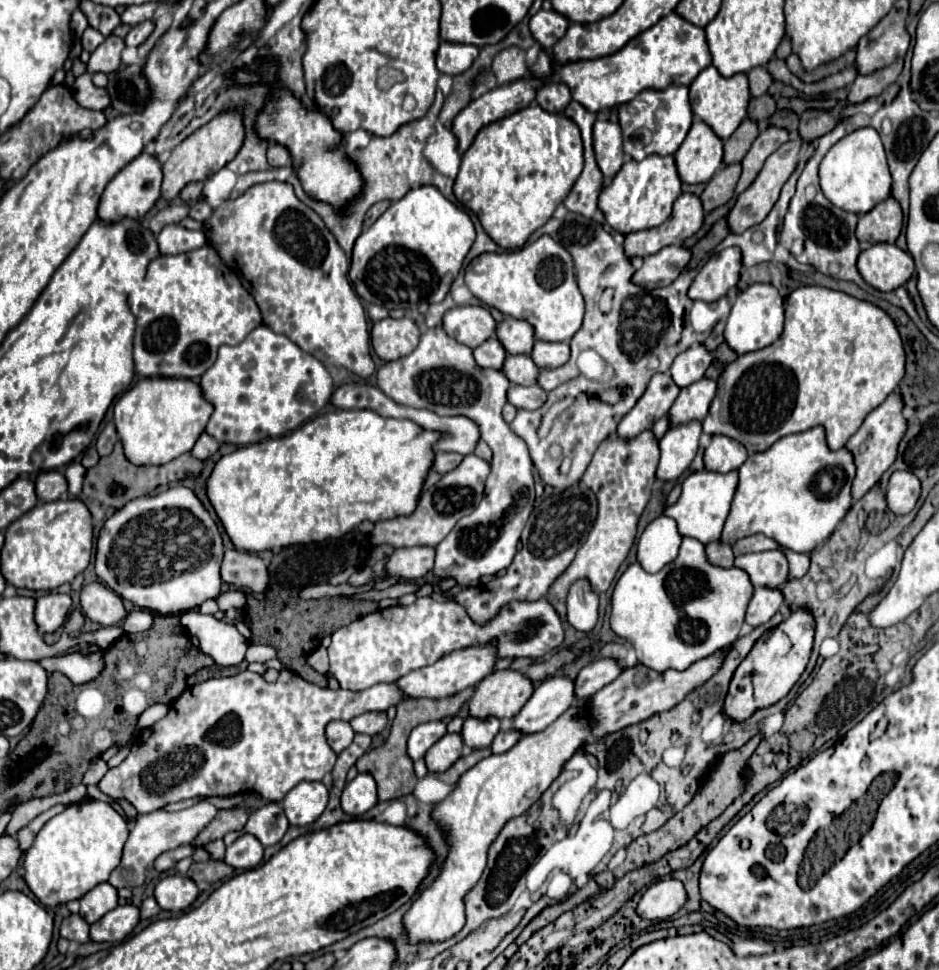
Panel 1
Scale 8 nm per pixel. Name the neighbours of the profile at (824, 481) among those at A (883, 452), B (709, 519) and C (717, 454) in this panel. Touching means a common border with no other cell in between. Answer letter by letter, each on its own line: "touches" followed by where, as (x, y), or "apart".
A: touches (855, 471)
B: touches (730, 505)
C: touches (743, 463)

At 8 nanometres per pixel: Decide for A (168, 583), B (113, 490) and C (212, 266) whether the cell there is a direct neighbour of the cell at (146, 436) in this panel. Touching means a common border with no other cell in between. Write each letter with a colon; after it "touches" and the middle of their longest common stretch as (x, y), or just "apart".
A: apart
B: touches (131, 461)
C: touches (170, 377)

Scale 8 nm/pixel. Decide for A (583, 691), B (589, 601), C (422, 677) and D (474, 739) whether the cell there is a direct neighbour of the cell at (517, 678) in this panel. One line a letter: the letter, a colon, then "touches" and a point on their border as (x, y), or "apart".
A: apart
B: apart
C: touches (482, 678)
D: touches (486, 717)

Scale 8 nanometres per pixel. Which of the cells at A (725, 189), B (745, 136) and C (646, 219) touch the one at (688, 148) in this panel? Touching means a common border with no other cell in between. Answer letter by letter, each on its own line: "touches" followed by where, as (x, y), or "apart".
A: touches (715, 173)
B: touches (723, 151)
C: touches (677, 169)

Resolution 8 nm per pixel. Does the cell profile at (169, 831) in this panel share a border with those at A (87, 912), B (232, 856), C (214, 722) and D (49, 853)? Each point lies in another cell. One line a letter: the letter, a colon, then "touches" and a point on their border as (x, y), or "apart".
A: touches (112, 885)
B: apart
C: touches (150, 812)
D: touches (122, 853)

